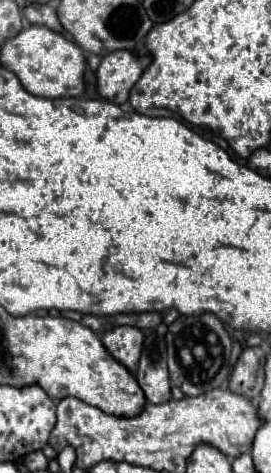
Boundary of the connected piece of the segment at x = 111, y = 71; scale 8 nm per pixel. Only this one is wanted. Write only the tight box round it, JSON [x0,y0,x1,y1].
[97,51,151,105]

